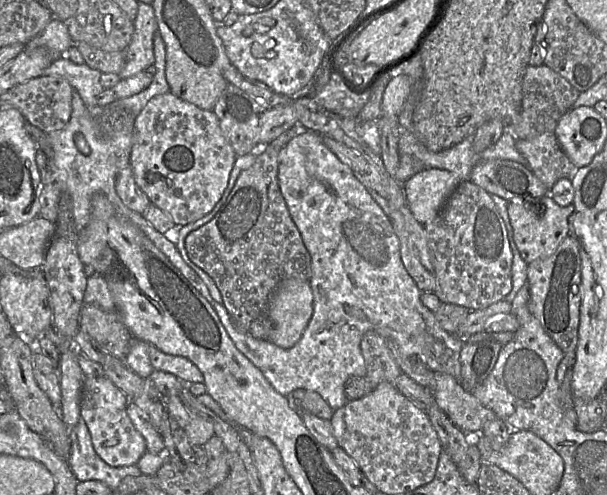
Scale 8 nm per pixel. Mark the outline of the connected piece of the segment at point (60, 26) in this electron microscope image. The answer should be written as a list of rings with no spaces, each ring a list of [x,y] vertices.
[[[53,17],[44,31],[29,41],[25,47],[43,47],[54,61],[64,57],[64,53],[73,45],[74,42],[69,34],[66,22]]]

